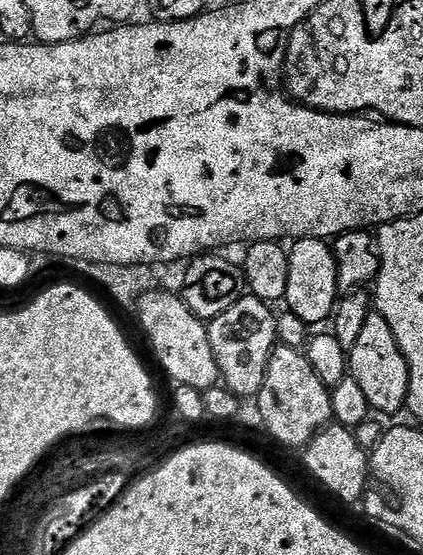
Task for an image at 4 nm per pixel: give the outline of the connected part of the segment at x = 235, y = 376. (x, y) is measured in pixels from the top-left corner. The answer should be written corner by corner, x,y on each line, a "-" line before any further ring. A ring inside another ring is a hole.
244,296
233,304
233,308
225,308
221,316
210,319
207,322
209,332
209,344
213,344
213,356
217,358
217,368
222,385
231,390
240,400
251,400
256,397
265,380
265,368
269,364
269,356
275,351
277,335
275,332
276,311
268,303
260,298

